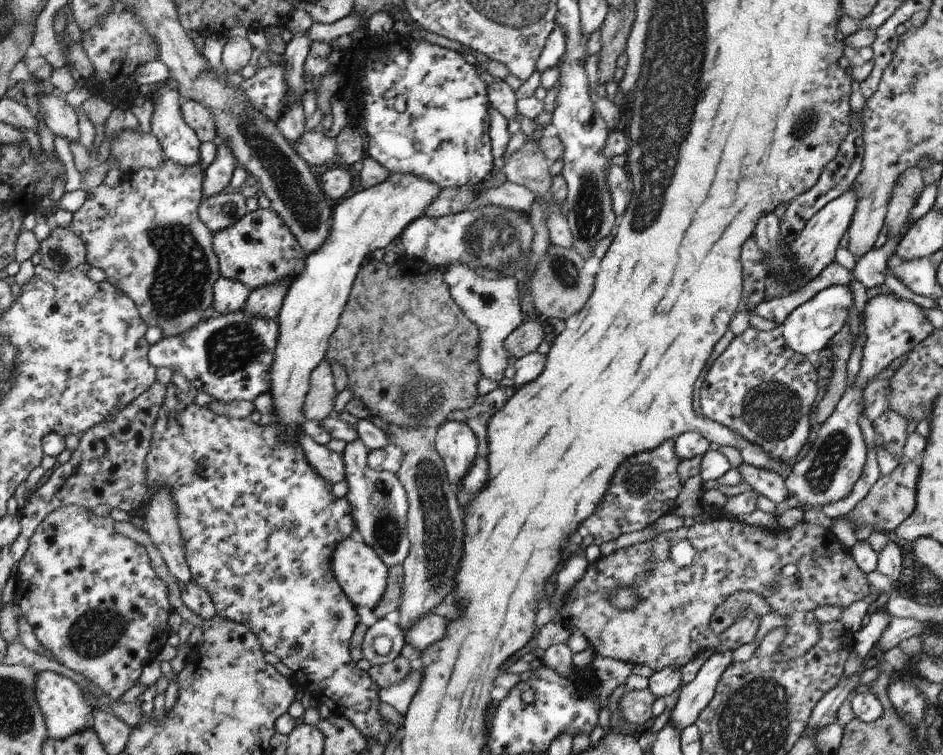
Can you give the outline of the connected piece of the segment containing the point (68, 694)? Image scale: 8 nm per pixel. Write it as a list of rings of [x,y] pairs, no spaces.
[[[42,671],[38,676],[35,688],[38,704],[44,714],[45,724],[48,726],[48,739],[69,738],[74,730],[88,724],[88,718],[92,716],[92,708],[86,702],[86,698],[82,696],[80,688],[71,679],[68,680],[54,671]]]

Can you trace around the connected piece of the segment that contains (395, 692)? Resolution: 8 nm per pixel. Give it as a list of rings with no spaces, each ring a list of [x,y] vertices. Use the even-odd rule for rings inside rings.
[[[412,662],[410,674],[400,682],[393,684],[391,687],[381,689],[381,699],[388,702],[404,715],[409,707],[412,697],[421,681],[422,662]]]

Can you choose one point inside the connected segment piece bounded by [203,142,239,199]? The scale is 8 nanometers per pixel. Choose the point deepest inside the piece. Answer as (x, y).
(219, 174)

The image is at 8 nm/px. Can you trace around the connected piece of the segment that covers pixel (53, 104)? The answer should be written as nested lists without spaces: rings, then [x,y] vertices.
[[[54,92],[39,95],[39,112],[44,112],[44,120],[56,137],[66,139],[69,144],[78,142],[78,114],[64,100],[64,96]]]

